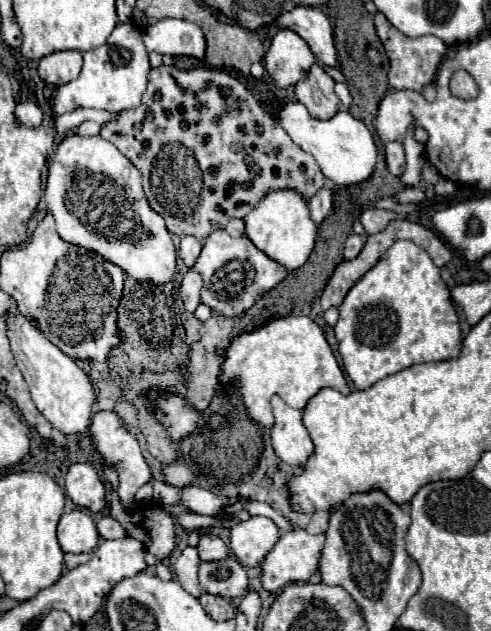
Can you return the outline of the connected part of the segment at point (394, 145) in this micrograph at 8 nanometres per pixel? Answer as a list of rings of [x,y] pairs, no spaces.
[[[388,142],[386,144],[386,164],[394,176],[402,176],[404,164],[406,164],[402,142]]]

